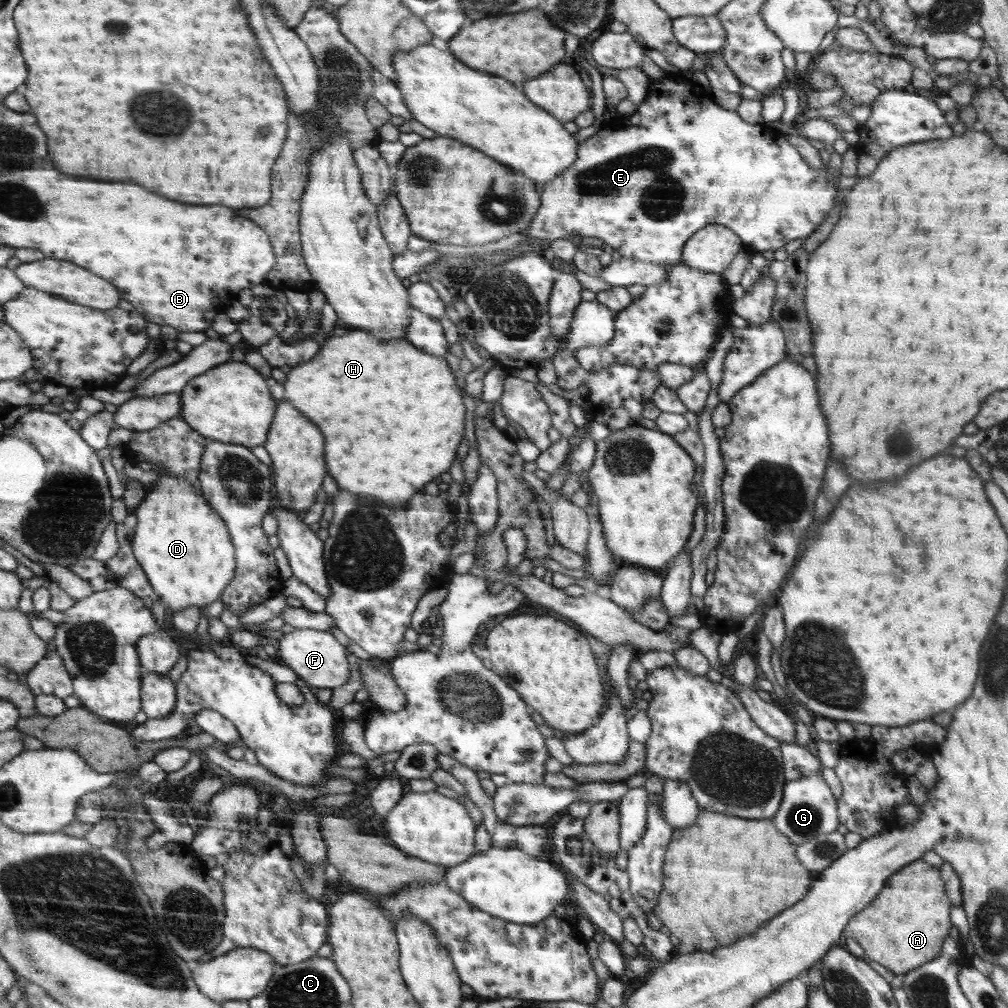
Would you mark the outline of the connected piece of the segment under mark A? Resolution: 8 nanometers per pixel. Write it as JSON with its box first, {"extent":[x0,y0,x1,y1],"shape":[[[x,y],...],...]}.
{"extent":[846,859,950,974],"shape":[[[923,859],[902,868],[888,881],[874,902],[856,914],[846,926],[847,937],[853,938],[866,953],[866,958],[898,974],[931,963],[942,954],[942,942],[948,936],[950,902],[946,898],[940,873]]]}

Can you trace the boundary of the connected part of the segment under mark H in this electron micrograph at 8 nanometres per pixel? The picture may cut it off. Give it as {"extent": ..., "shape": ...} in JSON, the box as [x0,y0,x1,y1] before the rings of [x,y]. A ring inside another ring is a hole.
{"extent":[283,330,466,508],"shape":[[[352,330],[328,340],[310,362],[292,367],[283,385],[286,388],[283,398],[292,396],[292,400],[296,400],[292,403],[300,404],[300,408],[304,408],[304,412],[308,412],[308,416],[328,432],[328,464],[332,464],[330,476],[342,490],[372,494],[364,497],[364,502],[384,504],[373,498],[378,496],[388,502],[390,508],[408,504],[424,484],[432,482],[452,466],[466,430],[464,396],[446,360],[432,353],[426,354],[406,339],[380,342],[370,332]]]}

